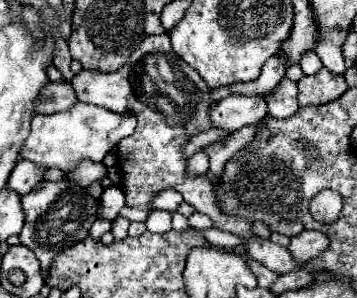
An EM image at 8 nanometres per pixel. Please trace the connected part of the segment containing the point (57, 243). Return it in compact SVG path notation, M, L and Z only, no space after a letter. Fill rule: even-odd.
M42 180L32 188L32 192L22 196L22 210L24 210L24 228L20 232L20 244L28 246L42 264L42 276L48 276L52 260L70 248L76 242L82 242L90 226L96 222L98 214L98 200L86 192L86 188L78 186L72 180L60 182L46 182Z

